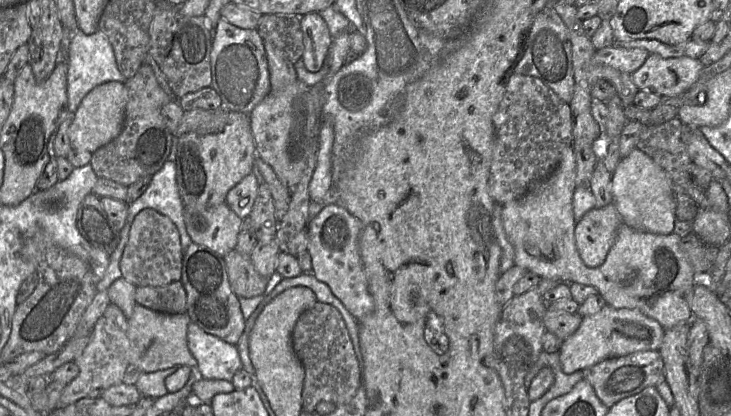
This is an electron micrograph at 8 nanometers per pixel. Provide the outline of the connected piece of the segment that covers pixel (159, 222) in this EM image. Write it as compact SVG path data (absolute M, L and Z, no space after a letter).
M152 208L138 212L131 224L120 260L122 277L136 287L165 286L181 279L182 262L180 234L174 223Z

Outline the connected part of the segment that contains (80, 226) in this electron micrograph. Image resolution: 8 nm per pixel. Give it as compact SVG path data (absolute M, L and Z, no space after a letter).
M90 193L83 199L76 223L77 229L90 244L112 255L120 241L120 230L109 220L98 196Z

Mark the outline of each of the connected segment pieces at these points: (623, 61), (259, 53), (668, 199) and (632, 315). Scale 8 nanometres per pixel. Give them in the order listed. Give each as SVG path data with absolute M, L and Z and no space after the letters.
M611 46L595 52L595 63L610 66L620 72L632 74L648 59L650 53L642 48L627 49Z
M221 17L213 37L210 59L210 86L221 98L221 109L250 114L271 91L264 42L257 29L242 29Z
M635 148L628 156L621 158L611 175L611 192L612 204L616 207L622 222L629 227L654 234L668 235L673 233L676 221L676 203L671 180L665 170L644 152Z
M606 305L598 313L583 317L577 331L562 342L559 349L562 371L571 374L609 358L639 351L659 350L664 331L665 329L656 320L638 310L616 309Z

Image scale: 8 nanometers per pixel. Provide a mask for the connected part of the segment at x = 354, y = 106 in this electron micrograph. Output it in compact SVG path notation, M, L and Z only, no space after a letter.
M360 74L347 75L341 79L338 85L339 102L344 108L353 112L368 105L371 93L370 81Z

